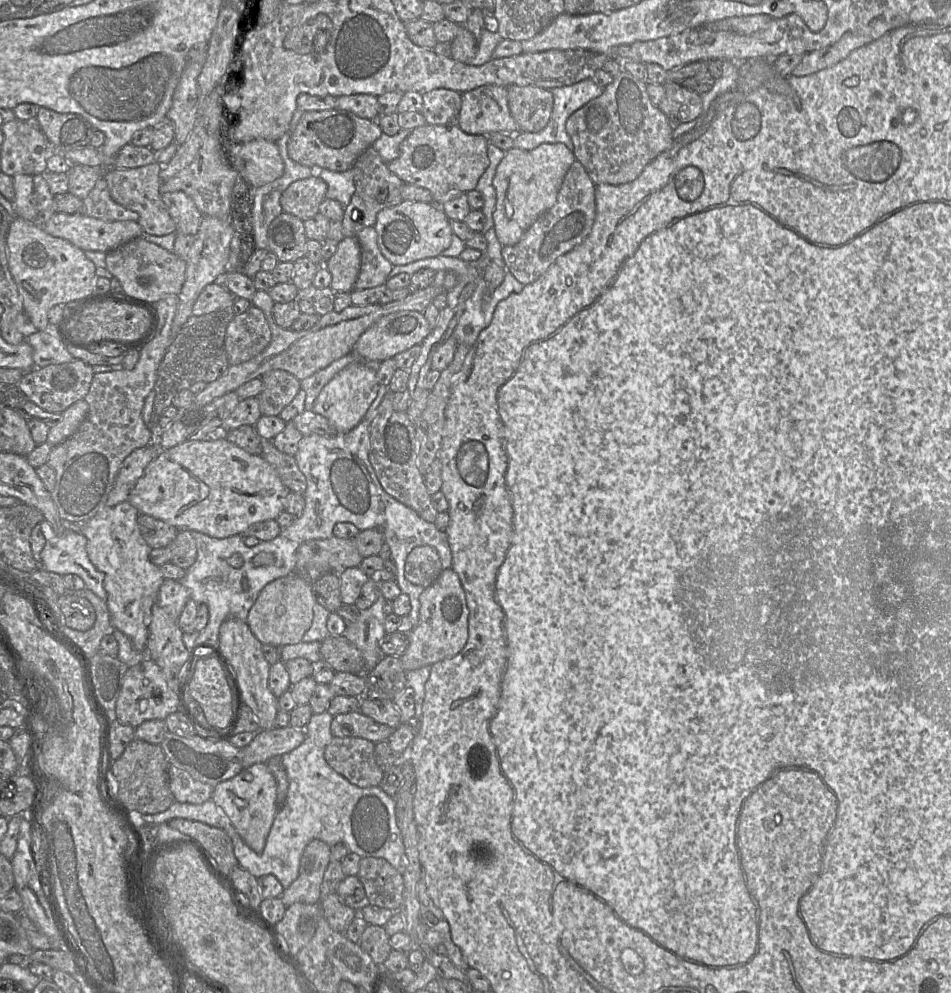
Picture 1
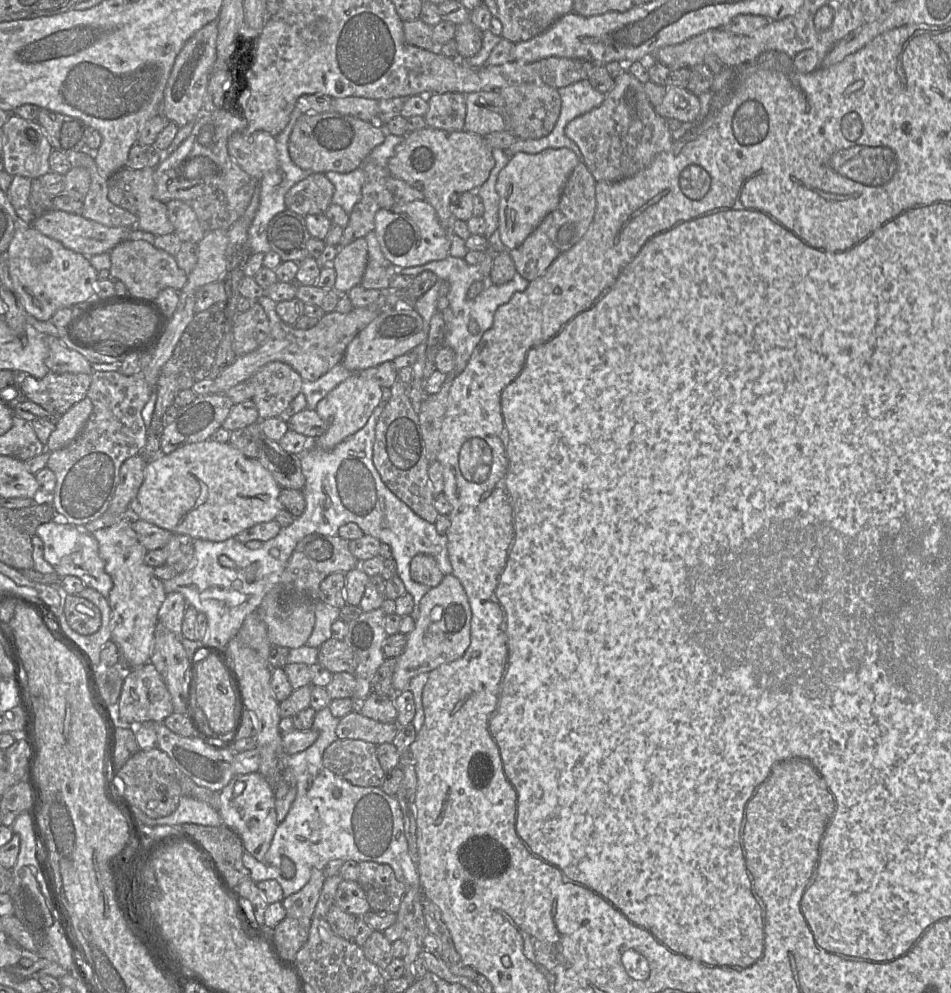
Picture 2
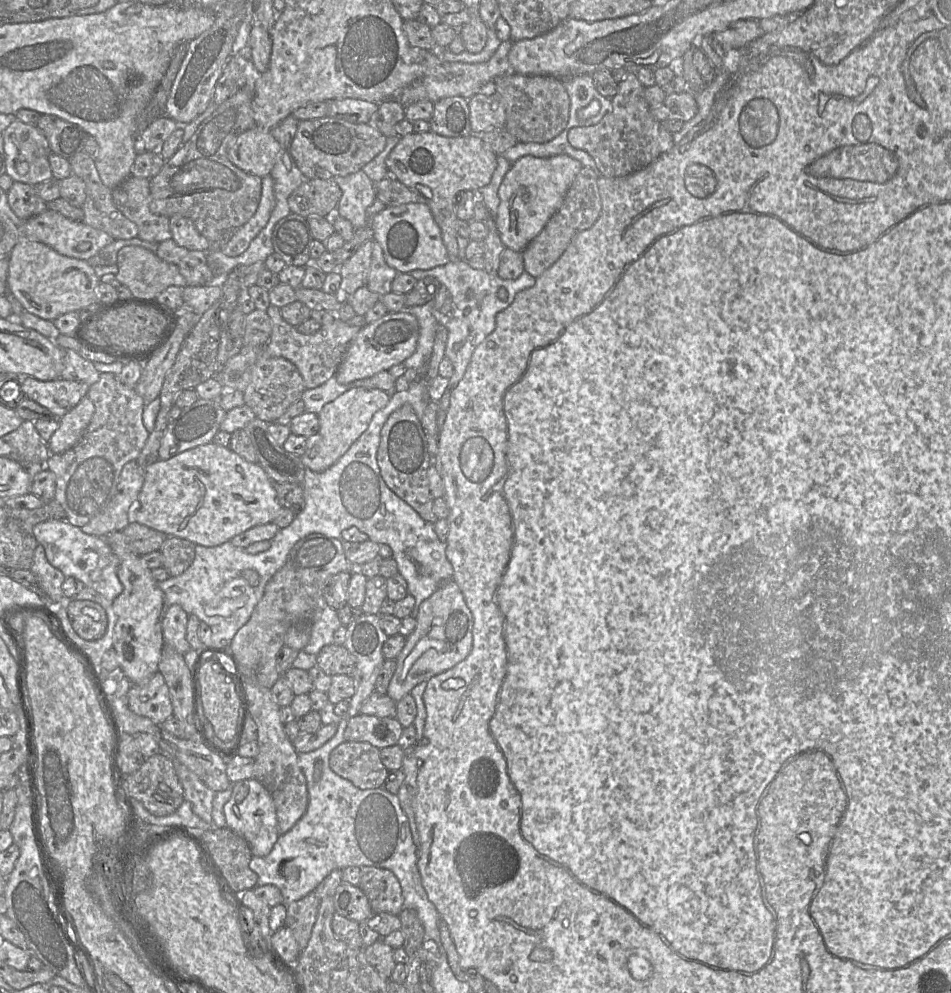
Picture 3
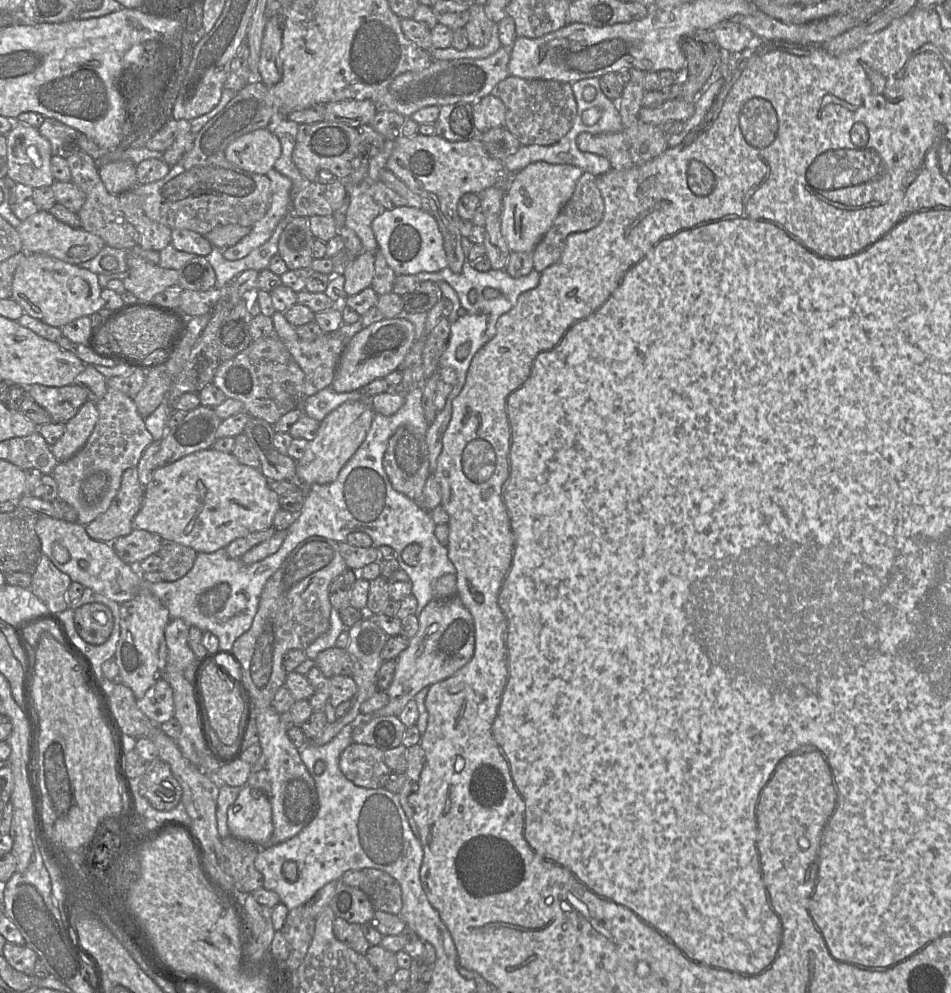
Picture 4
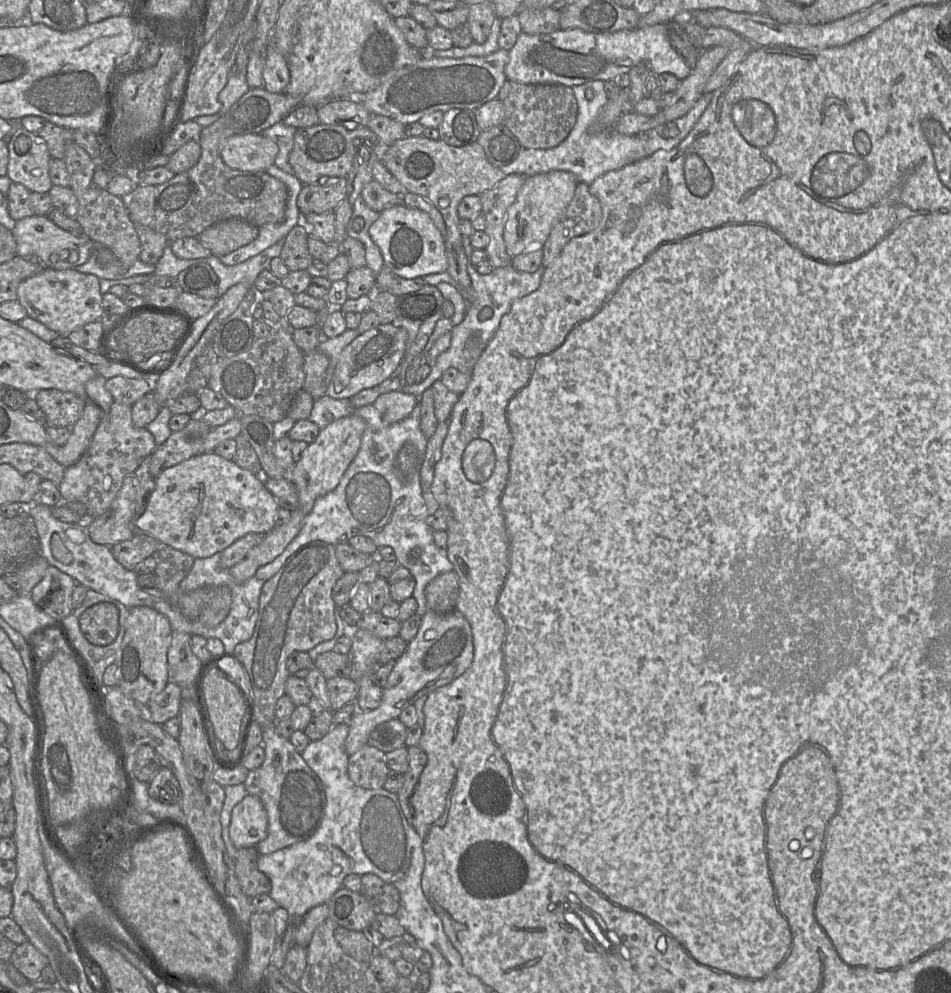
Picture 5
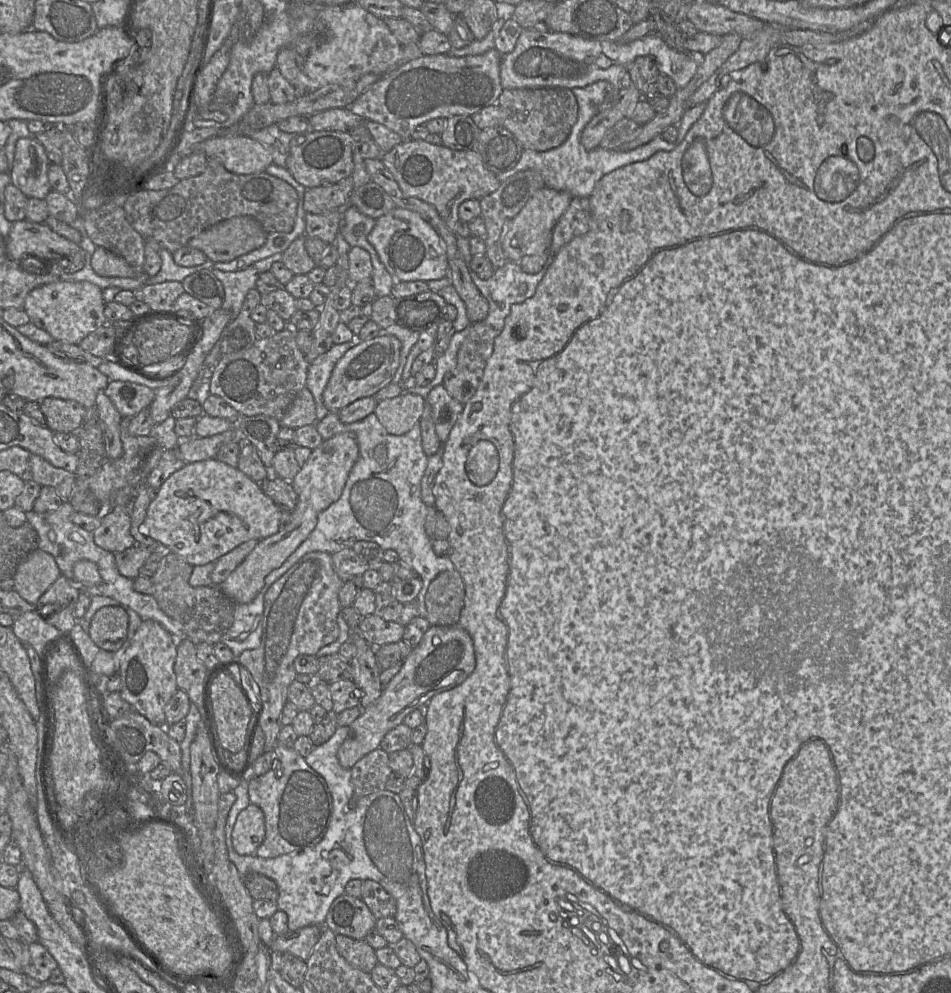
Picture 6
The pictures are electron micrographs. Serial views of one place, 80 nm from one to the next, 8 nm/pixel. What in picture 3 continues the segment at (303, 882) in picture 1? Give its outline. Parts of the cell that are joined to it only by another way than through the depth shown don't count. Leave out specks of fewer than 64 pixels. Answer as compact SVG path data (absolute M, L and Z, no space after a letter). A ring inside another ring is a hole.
M314 890L287 907L285 926L292 931L299 945L300 954L306 948L311 937L320 901Z

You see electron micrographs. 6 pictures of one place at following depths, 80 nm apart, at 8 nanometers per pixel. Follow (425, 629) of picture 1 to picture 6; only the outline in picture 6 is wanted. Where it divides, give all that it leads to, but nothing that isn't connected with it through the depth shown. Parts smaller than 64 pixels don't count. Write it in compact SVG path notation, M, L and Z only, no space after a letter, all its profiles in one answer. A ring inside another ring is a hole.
M459 624L430 626L420 643L402 663L400 671L384 687L376 702L362 710L361 715L349 726L349 735L338 749L342 767L351 769L366 754L380 747L384 736L402 724L405 717L441 692L453 689L464 682L474 671L476 657L469 633Z

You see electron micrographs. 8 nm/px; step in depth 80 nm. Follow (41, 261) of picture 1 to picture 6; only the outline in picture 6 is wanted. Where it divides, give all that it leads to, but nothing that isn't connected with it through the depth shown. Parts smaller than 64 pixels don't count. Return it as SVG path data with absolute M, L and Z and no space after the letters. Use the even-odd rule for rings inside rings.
M58 281L33 289L26 297L24 311L30 322L48 332L54 340L79 343L106 323L102 289L87 281Z

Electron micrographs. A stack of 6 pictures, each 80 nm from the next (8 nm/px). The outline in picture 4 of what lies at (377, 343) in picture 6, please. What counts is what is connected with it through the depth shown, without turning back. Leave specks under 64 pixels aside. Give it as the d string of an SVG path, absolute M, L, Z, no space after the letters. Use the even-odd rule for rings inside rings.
M402 317L384 318L364 327L344 348L330 387L337 393L361 389L371 381L385 378L398 369L414 340L414 326Z

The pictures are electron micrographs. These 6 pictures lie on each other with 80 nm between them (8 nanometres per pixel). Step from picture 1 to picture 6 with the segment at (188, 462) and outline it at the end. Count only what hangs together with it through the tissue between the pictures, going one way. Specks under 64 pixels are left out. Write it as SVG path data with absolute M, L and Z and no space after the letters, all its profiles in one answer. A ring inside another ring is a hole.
M212 458L186 464L184 467L174 472L155 492L155 496L147 508L143 526L145 532L159 544L162 551L175 553L181 556L192 566L201 566L217 561L218 558L227 554L246 541L252 539L262 540L276 534L280 530L280 511L281 509L262 491L260 483L256 483L251 480L238 468L231 467L228 464L217 460L216 458Z

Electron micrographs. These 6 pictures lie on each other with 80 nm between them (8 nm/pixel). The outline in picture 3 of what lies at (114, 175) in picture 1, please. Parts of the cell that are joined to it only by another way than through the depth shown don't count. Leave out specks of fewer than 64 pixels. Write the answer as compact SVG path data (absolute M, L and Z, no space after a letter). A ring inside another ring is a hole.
M130 175L121 184L112 189L112 198L116 207L138 227L138 236L142 240L160 243L172 238L169 218L154 214L149 208L150 179Z

